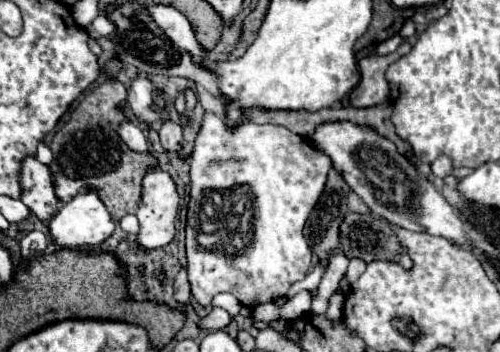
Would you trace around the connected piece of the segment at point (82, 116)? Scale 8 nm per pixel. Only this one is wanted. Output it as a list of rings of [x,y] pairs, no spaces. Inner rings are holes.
[[[105,82],[87,92],[81,104],[71,112],[69,122],[53,136],[53,162],[49,164],[57,200],[69,202],[81,192],[97,192],[113,222],[119,222],[127,214],[137,214],[141,202],[141,182],[145,174],[159,164],[151,152],[137,154],[129,150],[121,138],[117,138],[113,126],[127,120],[117,108],[123,94],[125,90],[121,82]]]

